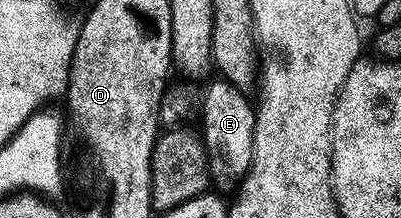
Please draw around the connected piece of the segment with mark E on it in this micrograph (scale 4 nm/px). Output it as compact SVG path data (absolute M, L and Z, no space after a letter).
M223 78L210 83L202 94L202 136L206 145L207 168L216 185L235 183L249 171L255 116L243 91Z

